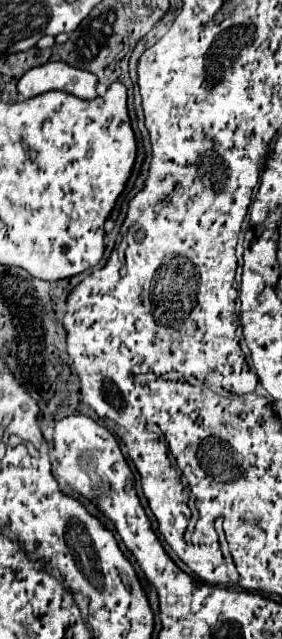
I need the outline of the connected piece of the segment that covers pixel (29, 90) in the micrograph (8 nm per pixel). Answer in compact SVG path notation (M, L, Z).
M49 61L45 65L29 69L19 81L17 91L23 99L31 99L35 95L47 91L67 91L79 99L95 99L97 91L97 77L89 71L75 69L61 61Z

